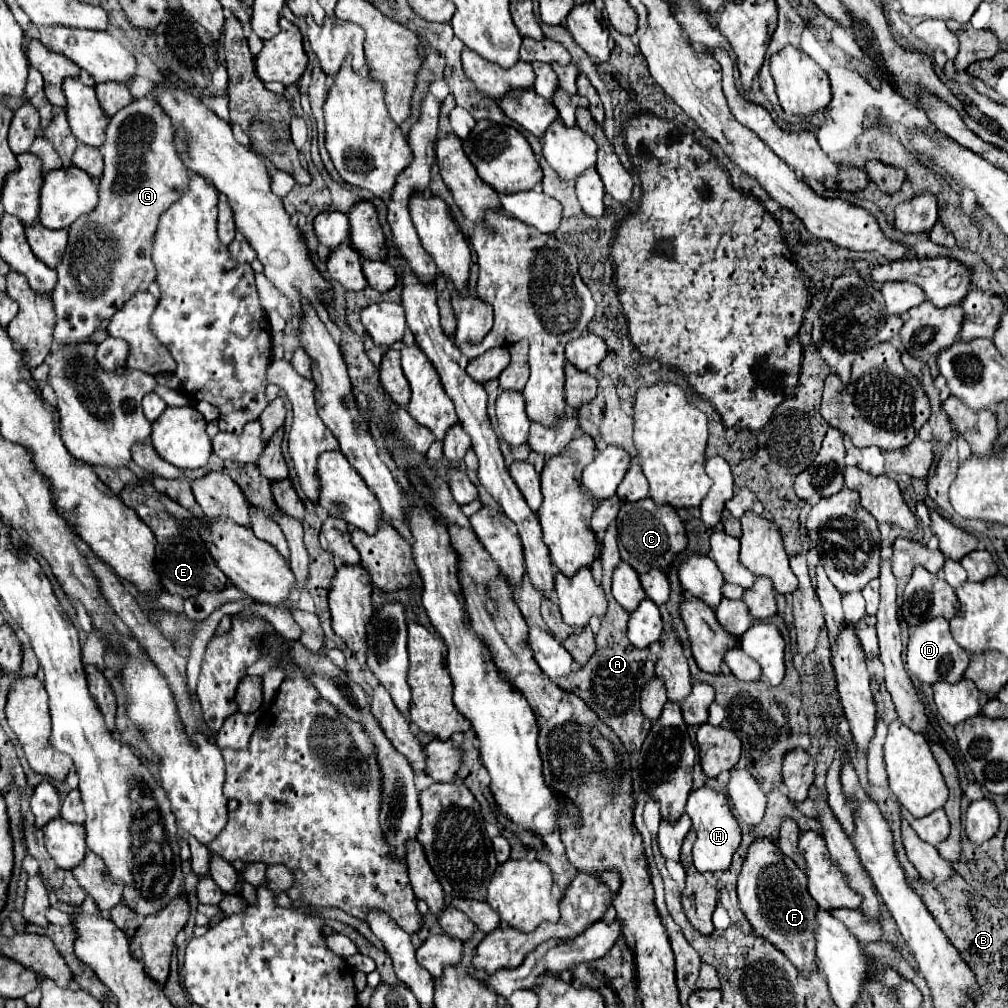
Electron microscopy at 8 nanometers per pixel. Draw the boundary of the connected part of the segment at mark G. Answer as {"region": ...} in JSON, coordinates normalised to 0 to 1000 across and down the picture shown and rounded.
{"region":[[[153,94],[133,98],[129,104],[119,108],[109,116],[105,130],[105,142],[101,146],[103,154],[103,174],[97,182],[97,201],[95,207],[79,217],[75,217],[67,227],[65,251],[56,265],[56,287],[52,289],[52,299],[56,305],[56,326],[54,338],[85,338],[99,324],[101,316],[109,316],[133,291],[145,289],[155,277],[155,265],[151,261],[149,249],[153,243],[153,233],[157,227],[159,213],[179,197],[187,188],[187,168],[175,150],[173,128],[169,116],[157,104]]]}

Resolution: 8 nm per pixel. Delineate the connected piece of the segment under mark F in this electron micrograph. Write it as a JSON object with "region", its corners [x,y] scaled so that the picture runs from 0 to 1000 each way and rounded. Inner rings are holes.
{"region":[[[750,834],[732,868],[732,896],[746,918],[746,926],[774,941],[798,969],[810,961],[808,924],[812,906],[812,896],[806,894],[800,876],[800,866],[784,850],[778,850],[766,834]]]}

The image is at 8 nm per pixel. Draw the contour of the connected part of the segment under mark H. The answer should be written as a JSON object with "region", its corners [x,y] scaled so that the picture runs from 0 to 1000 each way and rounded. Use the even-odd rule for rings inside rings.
{"region":[[[696,781],[696,783],[690,783],[685,787],[679,805],[685,809],[687,818],[692,826],[692,832],[690,832],[688,844],[687,844],[690,862],[694,866],[720,864],[726,856],[726,848],[732,844],[734,834],[736,834],[736,824],[734,824],[734,818],[726,807],[722,791],[714,785],[704,783],[704,781]]]}

